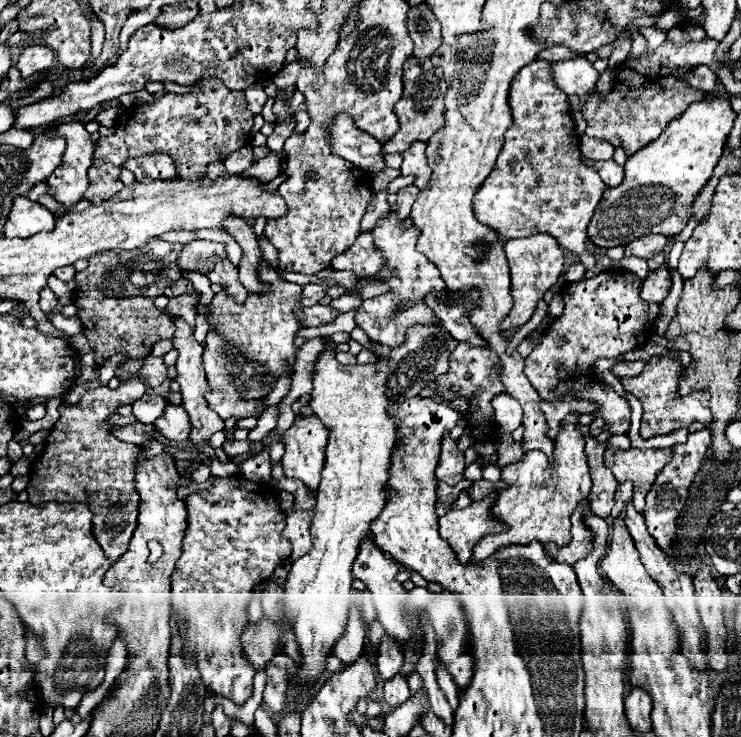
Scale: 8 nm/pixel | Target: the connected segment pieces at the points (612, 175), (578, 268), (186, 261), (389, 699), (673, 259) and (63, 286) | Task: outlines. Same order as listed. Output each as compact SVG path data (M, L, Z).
M584 157L587 165L590 165L598 170L598 175L602 177L602 181L606 183L606 187L616 187L622 183L622 177L624 177L624 169L614 163L612 159L610 161L592 161Z
M574 263L574 265L570 265L570 267L564 271L564 279L566 279L568 283L572 283L572 281L582 279L584 273L586 273L586 267L584 267L582 263Z
M192 241L184 245L178 257L178 263L180 263L180 269L190 269L206 275L212 269L212 265L224 257L226 257L226 251L222 243Z
M398 673L398 675L394 675L392 679L388 679L388 681L384 683L384 701L386 701L392 709L400 707L408 697L410 697L410 689L408 689L406 675Z
M681 241L674 242L674 244L671 247L670 254L669 254L669 268L672 270L678 269L678 262L679 258L683 252L684 249L684 243Z
M51 275L48 278L48 287L55 294L56 298L59 301L59 304L62 306L68 305L73 302L74 293L69 290L67 284L59 280L56 276Z

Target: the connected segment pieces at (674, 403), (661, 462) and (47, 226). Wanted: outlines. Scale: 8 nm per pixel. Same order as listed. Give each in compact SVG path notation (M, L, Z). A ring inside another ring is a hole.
M658 355L652 357L646 365L644 371L638 377L624 377L622 385L624 389L628 389L630 393L634 393L644 407L642 413L642 425L640 425L640 435L644 439L648 437L656 437L656 435L666 435L674 429L680 427L688 427L694 421L702 421L704 425L710 425L712 413L708 409L708 389L696 389L692 393L688 393L686 397L678 395L678 381L682 375L682 367L680 367L680 359L672 357L672 355Z
M632 447L628 451L608 449L614 455L614 461L608 468L612 469L618 481L630 479L634 483L632 505L638 511L642 511L646 491L650 491L658 473L664 469L668 459L672 459L672 453L674 453L672 447L666 447L666 449L634 449Z
M16 197L12 201L12 211L4 223L6 237L30 237L40 231L52 231L56 217L40 203L28 197Z

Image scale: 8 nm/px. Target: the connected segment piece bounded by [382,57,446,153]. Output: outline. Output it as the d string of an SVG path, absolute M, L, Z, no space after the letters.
M410 57L404 65L404 97L394 107L400 129L396 131L396 135L392 135L390 141L386 141L382 151L404 153L412 141L428 141L434 135L434 131L438 131L444 125L444 95L446 81L442 77L442 69L434 67L430 57L424 63L418 63L414 57Z

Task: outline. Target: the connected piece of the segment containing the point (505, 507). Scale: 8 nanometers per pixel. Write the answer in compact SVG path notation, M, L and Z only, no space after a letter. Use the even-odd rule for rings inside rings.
M568 413L562 419L560 433L554 439L552 461L548 461L542 451L526 451L522 459L502 467L500 479L508 487L498 493L498 501L494 503L494 515L502 523L510 525L510 529L504 533L486 535L474 547L474 557L470 559L470 563L482 561L500 547L512 543L526 545L532 539L538 539L540 543L554 541L558 545L566 545L570 541L570 513L588 497L592 487L584 453L584 435L578 429L578 417L580 413Z

